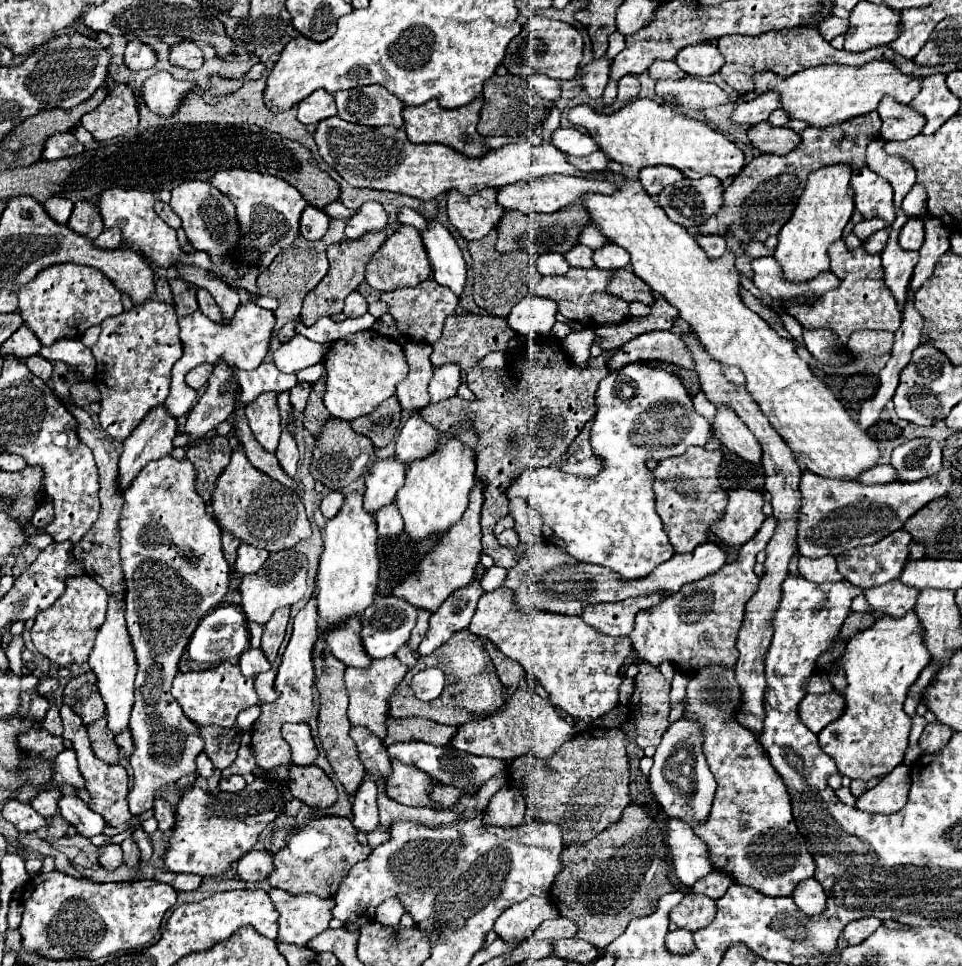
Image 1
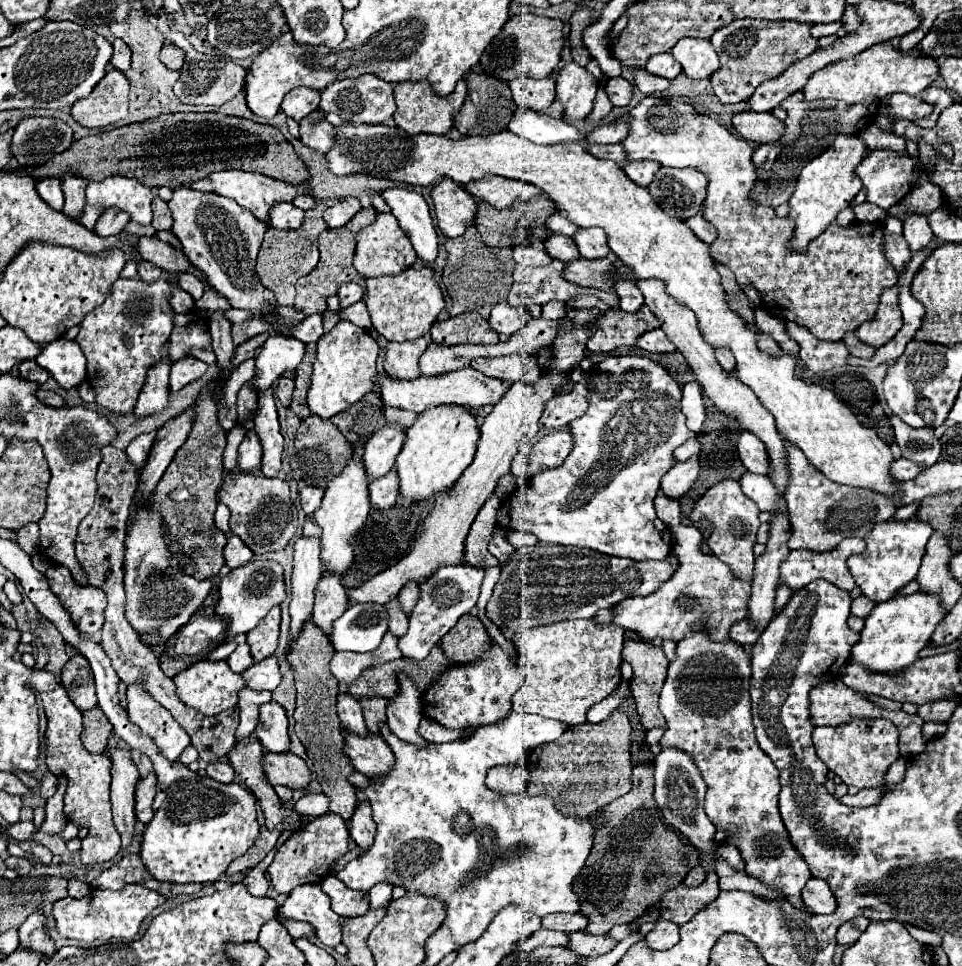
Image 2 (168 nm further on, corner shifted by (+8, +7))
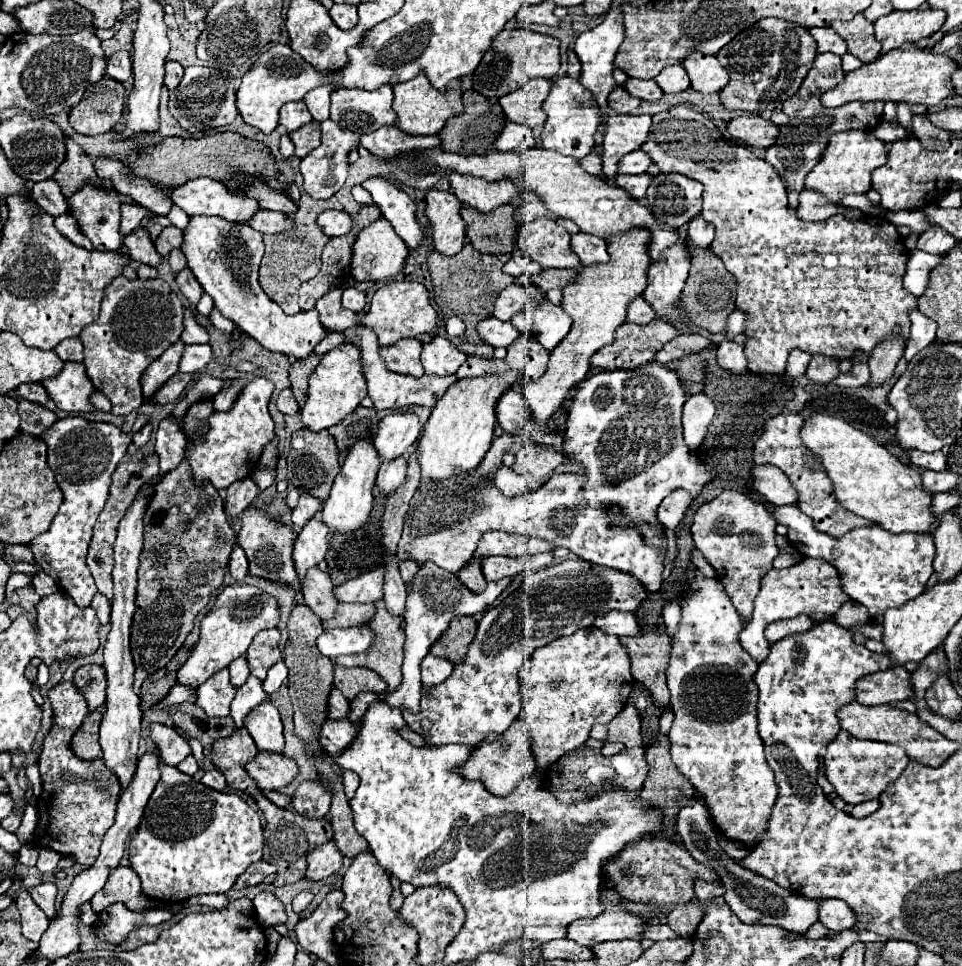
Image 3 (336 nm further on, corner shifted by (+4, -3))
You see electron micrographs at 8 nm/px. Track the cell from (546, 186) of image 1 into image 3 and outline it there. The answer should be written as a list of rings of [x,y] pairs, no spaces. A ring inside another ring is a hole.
[[[451,172],[449,184],[461,204],[471,206],[479,212],[491,212],[497,206],[509,204],[519,194],[519,188],[511,180],[505,180],[505,178],[489,182],[483,178]]]

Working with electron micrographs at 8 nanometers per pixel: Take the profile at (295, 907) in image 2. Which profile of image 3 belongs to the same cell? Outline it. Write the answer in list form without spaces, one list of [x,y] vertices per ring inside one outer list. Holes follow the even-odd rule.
[[[299,892],[295,898],[293,898],[293,911],[303,912],[313,900],[313,894],[311,892]]]

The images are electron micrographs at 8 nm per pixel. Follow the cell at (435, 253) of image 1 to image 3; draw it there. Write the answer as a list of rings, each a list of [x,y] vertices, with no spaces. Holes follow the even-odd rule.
[[[371,176],[361,184],[379,206],[383,218],[391,222],[395,232],[405,240],[409,248],[417,248],[423,242],[423,230],[415,218],[415,202],[395,184],[381,176]]]

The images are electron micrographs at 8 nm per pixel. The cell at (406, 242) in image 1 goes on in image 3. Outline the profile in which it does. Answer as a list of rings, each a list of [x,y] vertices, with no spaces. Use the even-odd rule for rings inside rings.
[[[377,218],[373,224],[369,224],[367,228],[363,228],[353,244],[353,256],[351,256],[351,276],[357,282],[365,282],[365,280],[385,280],[395,276],[405,258],[409,254],[407,244],[399,238],[399,234],[393,230],[393,226],[385,220],[385,218]]]

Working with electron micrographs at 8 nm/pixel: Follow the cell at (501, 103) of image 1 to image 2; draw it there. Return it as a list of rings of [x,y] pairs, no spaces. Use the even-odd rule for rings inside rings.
[[[469,74],[465,82],[469,92],[461,112],[455,116],[455,128],[463,136],[473,136],[473,134],[487,136],[487,134],[497,134],[501,130],[507,130],[507,124],[513,120],[515,112],[519,110],[519,106],[515,106],[515,98],[511,96],[509,82],[495,80],[493,76],[487,74]]]

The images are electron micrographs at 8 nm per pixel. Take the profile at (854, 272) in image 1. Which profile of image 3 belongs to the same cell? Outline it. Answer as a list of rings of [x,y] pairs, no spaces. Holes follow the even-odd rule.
[[[655,114],[653,116],[653,126],[651,126],[651,132],[649,132],[649,140],[645,142],[645,146],[641,150],[651,154],[653,162],[659,166],[661,172],[679,172],[679,174],[683,174],[687,178],[693,178],[693,180],[701,182],[704,186],[701,216],[707,222],[711,222],[715,226],[715,232],[717,232],[715,240],[711,244],[711,250],[723,260],[725,268],[735,276],[735,280],[737,280],[737,310],[747,314],[747,322],[745,322],[743,334],[747,336],[745,354],[749,358],[749,370],[751,372],[783,374],[787,356],[795,348],[799,348],[803,352],[809,352],[809,354],[823,354],[823,356],[829,356],[829,358],[835,358],[835,360],[849,360],[849,358],[853,358],[853,354],[857,350],[871,352],[875,346],[879,346],[881,342],[885,342],[887,338],[891,338],[895,334],[901,336],[905,342],[909,340],[909,326],[911,326],[909,310],[917,308],[917,298],[911,296],[911,292],[907,292],[905,286],[903,286],[903,274],[905,274],[905,268],[907,268],[909,254],[907,254],[907,250],[903,246],[901,234],[897,232],[897,228],[891,222],[887,222],[887,218],[883,218],[883,216],[865,216],[865,218],[857,218],[857,220],[847,220],[843,214],[835,214],[835,216],[831,216],[825,222],[805,222],[805,220],[799,220],[797,212],[793,208],[789,208],[787,188],[785,188],[783,180],[779,178],[779,174],[775,172],[775,168],[771,164],[767,164],[763,158],[755,156],[745,146],[737,146],[737,152],[735,152],[735,146],[731,142],[727,142],[719,134],[719,130],[711,130],[711,128],[705,130],[703,128],[703,132],[701,132],[697,126],[687,124],[681,130],[679,128],[675,128],[675,130],[671,128],[671,132],[667,132],[667,130],[663,132],[663,114]]]

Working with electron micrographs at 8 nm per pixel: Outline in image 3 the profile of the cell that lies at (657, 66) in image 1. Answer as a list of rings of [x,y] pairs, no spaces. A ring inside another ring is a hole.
[[[671,64],[671,66],[667,66],[667,68],[655,78],[655,82],[659,84],[659,88],[661,88],[663,92],[683,92],[683,90],[687,90],[687,88],[691,86],[683,64]]]

